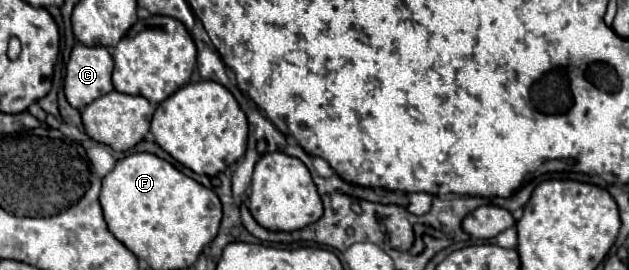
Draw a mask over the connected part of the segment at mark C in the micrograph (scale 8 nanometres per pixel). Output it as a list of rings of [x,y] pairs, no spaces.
[[[77,43],[65,71],[65,97],[71,107],[85,109],[89,103],[113,91],[113,59],[105,47]]]

